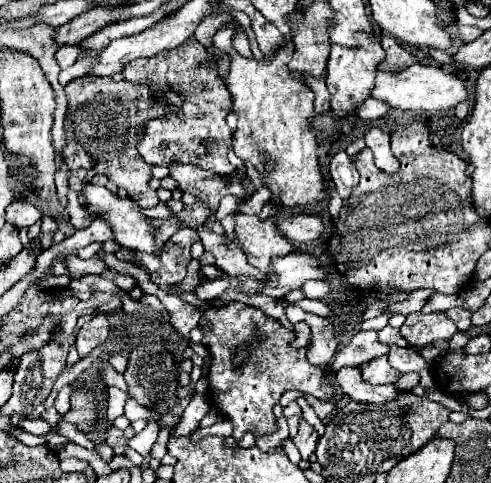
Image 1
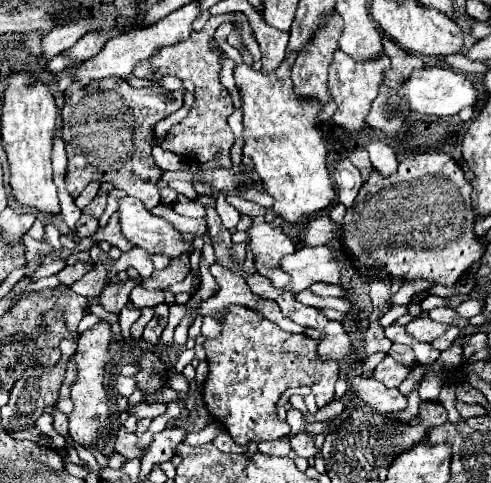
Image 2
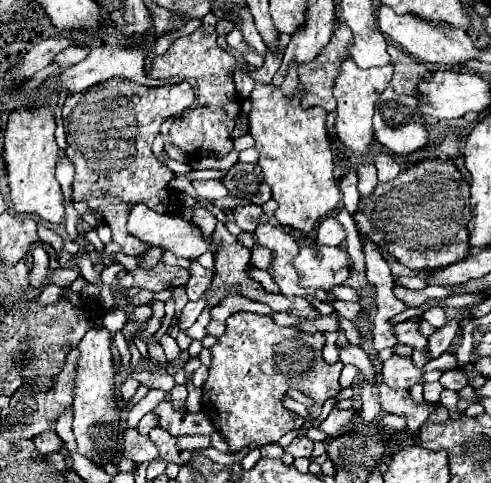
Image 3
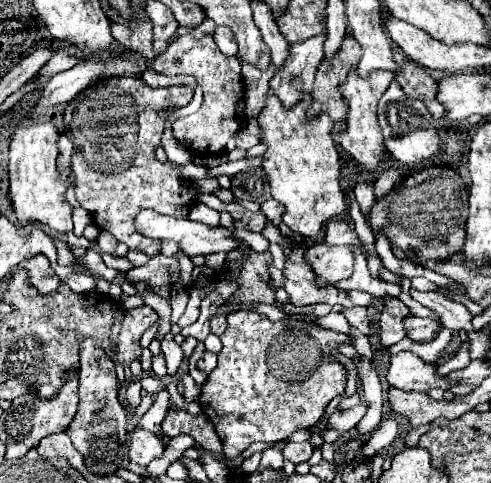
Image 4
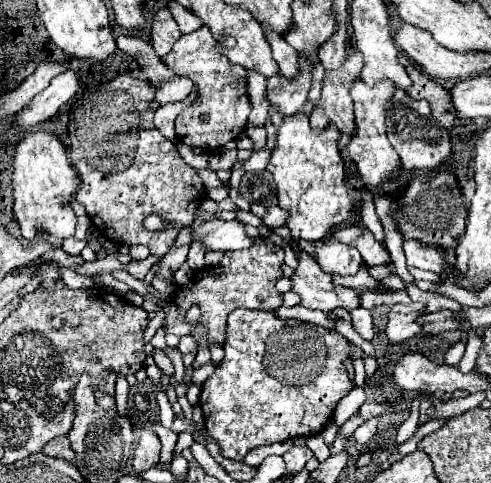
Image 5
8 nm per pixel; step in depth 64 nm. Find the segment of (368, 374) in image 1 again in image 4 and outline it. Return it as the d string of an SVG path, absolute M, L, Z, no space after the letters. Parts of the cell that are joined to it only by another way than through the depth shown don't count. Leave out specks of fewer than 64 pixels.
M400 352L390 358L386 380L390 386L400 390L426 392L428 388L436 386L448 390L446 378L438 378L434 372L436 364L426 364L412 352Z

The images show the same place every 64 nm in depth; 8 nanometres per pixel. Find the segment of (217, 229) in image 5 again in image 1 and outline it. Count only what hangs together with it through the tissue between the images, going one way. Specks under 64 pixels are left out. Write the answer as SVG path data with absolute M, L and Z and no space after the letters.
M84 182L82 196L86 198L84 208L88 210L90 218L98 218L98 220L108 222L110 228L112 228L112 234L114 234L114 242L116 242L118 246L132 248L132 250L154 252L154 236L152 236L152 232L148 230L146 216L140 214L140 206L138 206L134 200L130 200L130 198L120 198L120 196L112 194L108 188L96 186L96 184L92 184L92 182Z

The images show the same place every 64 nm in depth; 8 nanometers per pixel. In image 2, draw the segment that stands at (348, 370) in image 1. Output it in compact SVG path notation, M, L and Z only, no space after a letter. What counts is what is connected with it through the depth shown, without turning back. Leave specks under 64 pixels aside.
M354 376L348 380L348 384L358 400L362 400L364 404L382 414L400 412L406 408L406 396L402 396L398 388L386 388L382 382L364 376Z

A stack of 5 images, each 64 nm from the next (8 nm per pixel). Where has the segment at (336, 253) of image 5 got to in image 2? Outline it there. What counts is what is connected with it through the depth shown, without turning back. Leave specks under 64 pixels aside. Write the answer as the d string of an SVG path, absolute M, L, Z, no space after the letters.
M304 246L290 256L284 256L280 268L290 276L286 292L300 292L314 282L338 284L340 282L340 268L336 260L336 252L328 246Z

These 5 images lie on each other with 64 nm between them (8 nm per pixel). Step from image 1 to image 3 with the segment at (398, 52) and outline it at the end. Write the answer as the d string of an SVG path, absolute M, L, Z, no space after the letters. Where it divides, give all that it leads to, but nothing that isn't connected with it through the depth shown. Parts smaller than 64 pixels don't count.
M388 46L388 54L390 54L394 68L394 76L390 80L390 86L398 94L414 96L414 92L416 92L414 88L420 82L420 78L430 78L428 68L422 62L412 60L412 56L408 56L404 50L400 50L396 46Z

